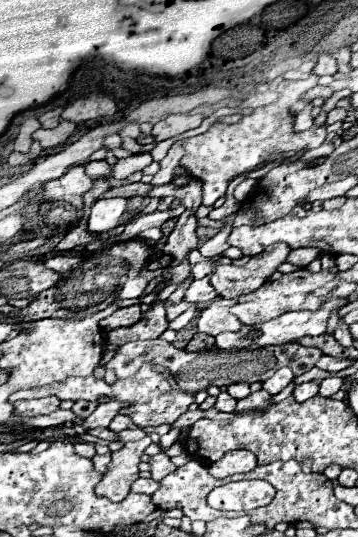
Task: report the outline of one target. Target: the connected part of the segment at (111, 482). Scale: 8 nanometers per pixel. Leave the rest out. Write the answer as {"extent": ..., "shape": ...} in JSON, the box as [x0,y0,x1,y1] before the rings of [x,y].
{"extent":[94,437,152,501],"shape":[[[144,437],[134,443],[126,443],[120,451],[112,453],[108,471],[102,481],[96,485],[94,493],[98,497],[108,497],[110,501],[122,501],[130,493],[132,481],[138,479],[138,465],[142,461],[144,449],[152,443],[150,437]]]}

